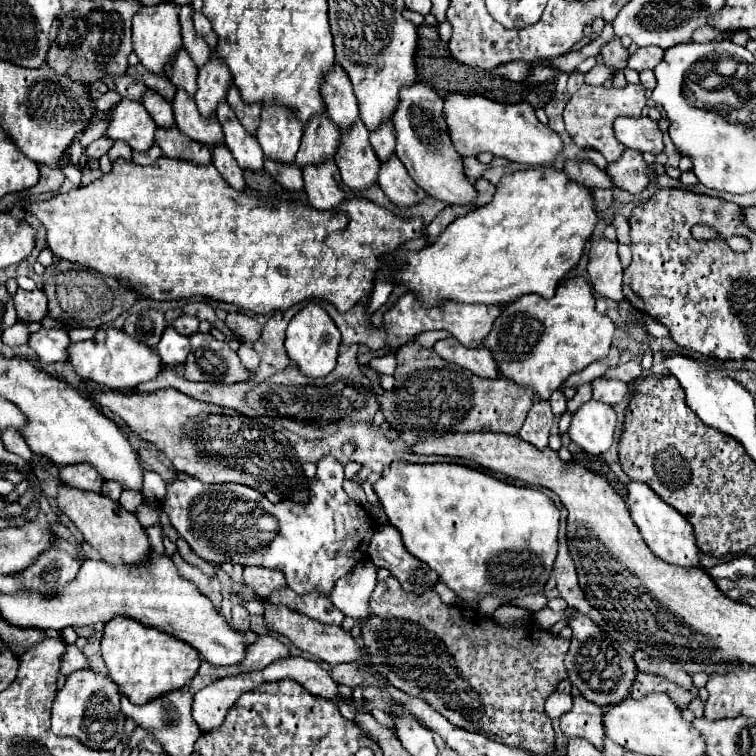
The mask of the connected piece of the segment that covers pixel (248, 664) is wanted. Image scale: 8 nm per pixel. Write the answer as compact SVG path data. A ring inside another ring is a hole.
M264 634L264 636L258 636L256 642L246 646L246 656L240 662L240 670L244 674L256 672L268 666L270 662L274 662L276 658L284 658L284 656L288 656L288 648L278 638Z

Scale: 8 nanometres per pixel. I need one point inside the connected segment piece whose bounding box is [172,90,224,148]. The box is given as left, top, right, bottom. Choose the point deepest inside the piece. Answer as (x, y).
(188, 119)

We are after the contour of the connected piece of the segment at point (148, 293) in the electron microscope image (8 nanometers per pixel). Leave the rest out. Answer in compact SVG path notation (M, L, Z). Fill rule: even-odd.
M164 156L158 158L150 166L140 166L134 162L128 164L126 160L118 158L116 162L112 162L112 170L108 174L104 174L102 178L94 180L92 184L74 188L66 194L56 194L44 202L26 204L24 210L30 212L32 216L36 216L42 222L42 226L46 228L46 242L48 242L48 248L52 250L54 256L68 260L68 262L78 262L78 264L94 268L106 276L112 276L118 282L132 286L142 298L168 302L168 300L190 298L190 296L208 296L212 300L228 302L228 304L234 304L242 310L250 310L256 314L288 310L292 304L298 304L302 300L312 300L312 298L326 300L326 302L334 304L338 312L348 312L354 304L358 304L374 288L372 274L376 274L376 254L390 254L400 244L414 240L422 234L422 222L420 220L396 218L390 210L384 210L366 198L352 198L352 200L344 202L344 206L340 206L340 210L332 210L332 214L312 210L310 206L302 206L301 203L297 202L280 201L276 206L272 206L269 200L246 196L244 192L238 194L236 190L232 190L214 166L192 166L190 162L176 162L176 160L170 160Z

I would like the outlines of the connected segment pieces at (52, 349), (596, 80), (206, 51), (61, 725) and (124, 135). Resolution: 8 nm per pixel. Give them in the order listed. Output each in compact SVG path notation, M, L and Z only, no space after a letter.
M40 328L28 338L28 346L38 354L40 364L44 366L54 362L64 362L68 358L66 354L68 344L70 338L64 328Z
M596 66L594 72L590 70L584 78L586 78L586 84L590 84L590 86L602 86L602 84L604 84L606 80L610 80L616 72L618 72L618 70L608 68L608 66Z
M180 6L180 26L182 26L182 38L184 38L184 50L190 54L192 62L202 68L210 58L212 52L204 38L194 30L192 24L192 6Z
M78 670L70 674L52 706L52 732L58 736L78 738L92 750L114 750L122 740L124 720L118 686L94 670Z
M120 100L112 110L104 114L104 118L108 122L104 134L106 138L122 140L134 152L144 152L154 144L156 124L140 102Z

